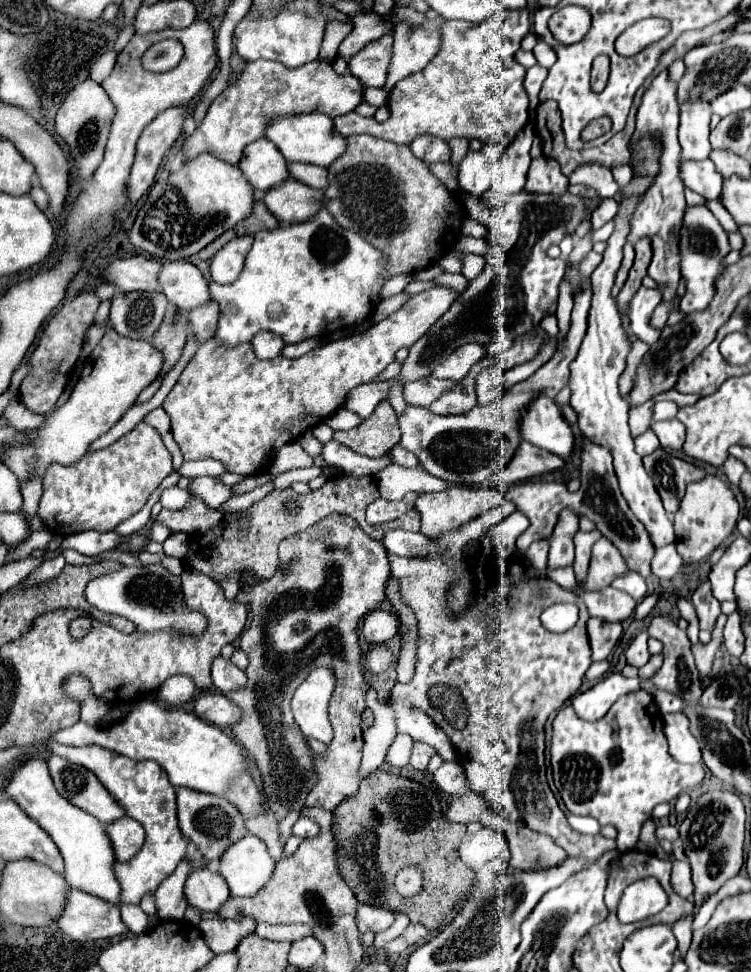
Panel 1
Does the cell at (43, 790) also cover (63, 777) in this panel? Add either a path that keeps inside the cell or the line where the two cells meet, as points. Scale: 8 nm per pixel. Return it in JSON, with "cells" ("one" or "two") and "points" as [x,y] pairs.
{"cells":"two","points":[[46,758],[49,774],[53,779],[57,792],[71,802],[71,804],[88,812],[91,816],[97,818],[99,822],[106,825]]}

